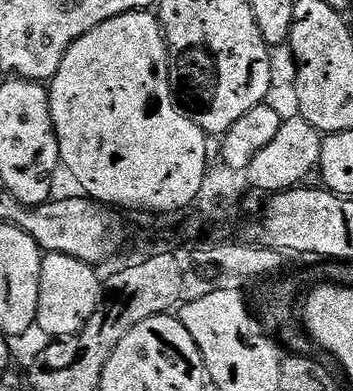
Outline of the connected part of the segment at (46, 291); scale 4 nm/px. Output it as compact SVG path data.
M44 255L44 264L40 266L40 292L38 293L38 313L36 327L44 335L52 335L53 340L65 339L67 335L79 335L81 329L90 321L102 302L102 279L96 276L97 268L91 263L83 263L74 257L65 255Z

